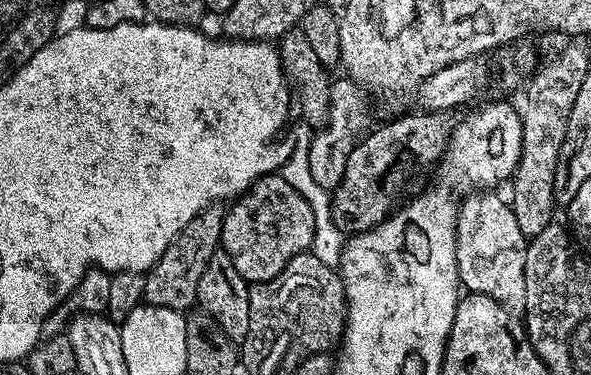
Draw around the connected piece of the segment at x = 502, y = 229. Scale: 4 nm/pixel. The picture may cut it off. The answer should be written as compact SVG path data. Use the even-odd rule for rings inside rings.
M472 194L459 205L458 220L463 225L456 233L456 265L460 282L465 289L485 292L499 304L515 310L524 299L524 256L528 253L529 241L518 226L518 218L512 213L507 199L496 194Z

